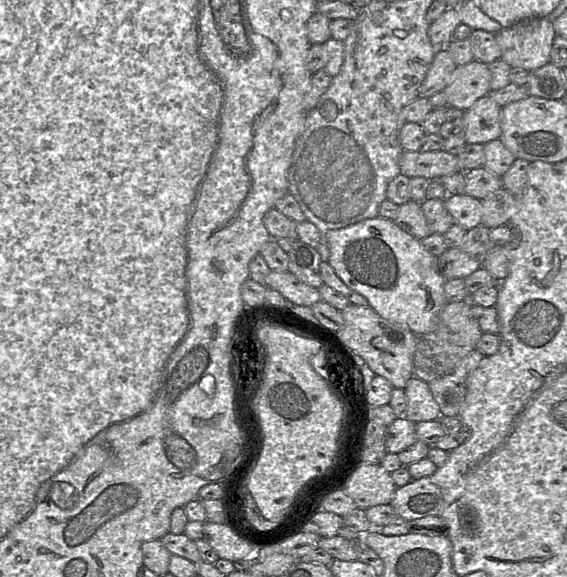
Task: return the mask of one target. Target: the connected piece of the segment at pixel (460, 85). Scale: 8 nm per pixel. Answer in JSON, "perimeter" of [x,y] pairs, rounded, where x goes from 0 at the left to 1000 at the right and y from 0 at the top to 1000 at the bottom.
{"perimeter":[[[845,104],[808,114],[783,154],[792,185],[818,192],[866,158],[866,125],[861,111]]]}

